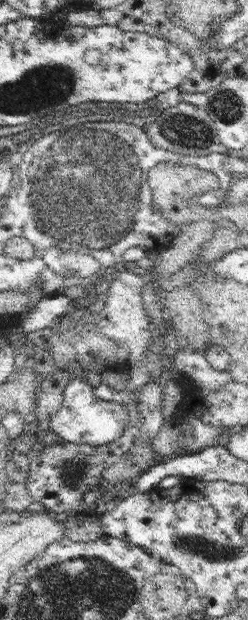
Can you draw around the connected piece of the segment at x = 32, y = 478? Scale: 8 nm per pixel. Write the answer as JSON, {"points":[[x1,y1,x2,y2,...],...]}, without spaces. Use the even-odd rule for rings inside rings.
{"points":[[100,384,94,388,94,395,100,401,117,402,128,408,128,423,124,433,112,441,101,446,88,445,87,443,70,443,60,440,51,445,47,445,41,452,32,450,29,453,31,461,28,470,28,478,25,485,33,501,44,504,45,509,52,515,63,511,83,511,83,497,92,489,99,489,102,484,101,473,104,469,120,461,124,455,124,449,132,449,133,441,138,438,140,433,140,412,134,393,128,389,116,391,106,384]]}

